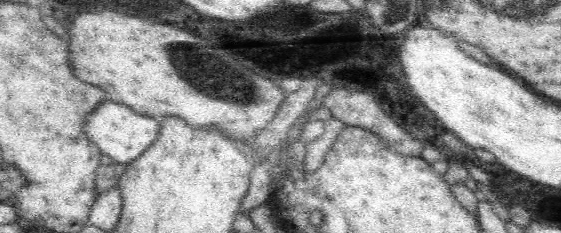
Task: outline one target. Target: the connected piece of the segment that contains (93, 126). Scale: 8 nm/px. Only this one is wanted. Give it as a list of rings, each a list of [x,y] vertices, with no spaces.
[[[106,98],[97,103],[97,107],[87,115],[83,125],[86,137],[89,138],[103,155],[111,157],[113,162],[129,164],[139,158],[143,151],[157,139],[159,119],[137,113],[124,103],[117,103]]]

